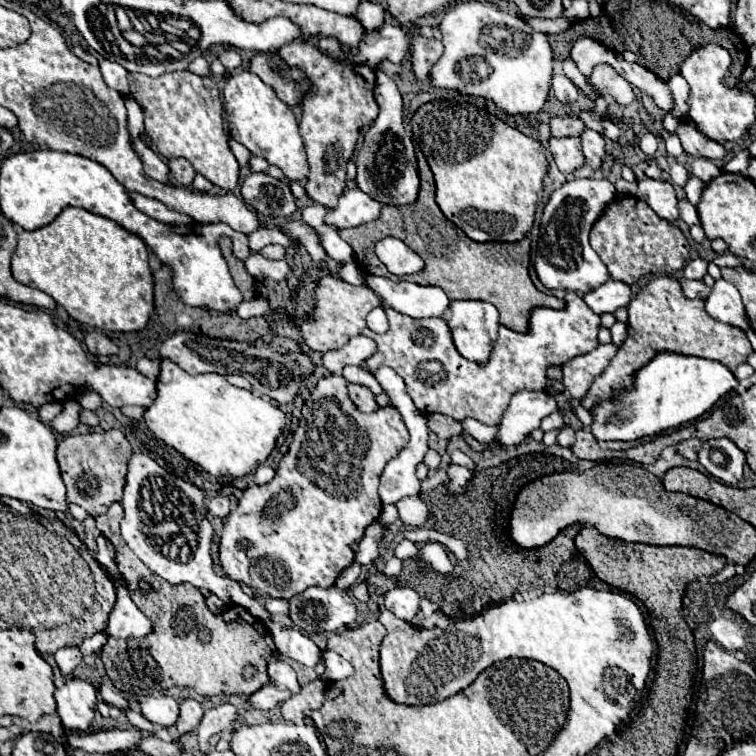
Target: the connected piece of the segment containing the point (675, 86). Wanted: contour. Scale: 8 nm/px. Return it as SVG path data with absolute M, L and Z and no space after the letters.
M674 75L670 81L668 81L668 87L672 89L674 93L674 117L682 123L682 113L686 113L686 93L688 93L688 83L682 75Z

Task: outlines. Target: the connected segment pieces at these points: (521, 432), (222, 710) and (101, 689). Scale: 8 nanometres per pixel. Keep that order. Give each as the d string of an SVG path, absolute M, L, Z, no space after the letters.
M518 391L502 415L496 441L502 445L520 445L554 411L558 411L558 403L548 391Z
M222 703L204 713L198 725L198 745L202 753L208 753L208 740L214 733L222 733L222 729L232 729L236 715L238 715L238 709L230 703Z
M100 683L100 685L98 685L98 693L100 693L100 697L102 697L106 703L110 703L110 705L114 705L114 707L118 707L118 709L126 707L126 699L122 697L122 693L120 693L118 689L114 689L112 683Z

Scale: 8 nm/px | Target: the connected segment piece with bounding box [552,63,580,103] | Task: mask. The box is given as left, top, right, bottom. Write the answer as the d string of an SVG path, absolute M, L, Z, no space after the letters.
M558 63L554 69L554 77L552 77L552 91L554 91L556 99L562 103L574 103L580 97L578 87L562 73L562 67Z

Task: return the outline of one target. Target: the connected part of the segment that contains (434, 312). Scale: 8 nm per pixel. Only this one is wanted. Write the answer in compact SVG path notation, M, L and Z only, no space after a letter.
M368 275L366 285L378 293L386 305L406 313L410 317L444 317L450 307L450 299L440 287L418 285L410 281L392 281L378 275Z

